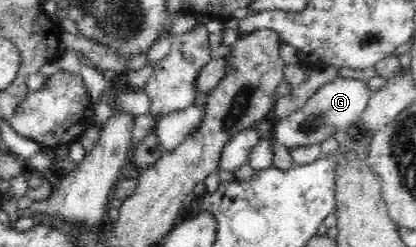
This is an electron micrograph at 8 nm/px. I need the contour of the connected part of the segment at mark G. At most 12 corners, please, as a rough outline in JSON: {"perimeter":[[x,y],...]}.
{"perimeter":[[339,76],[279,120],[291,151],[358,128],[367,81]]}

